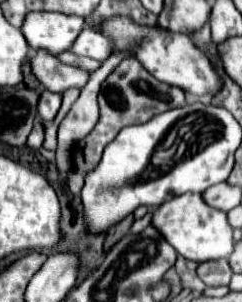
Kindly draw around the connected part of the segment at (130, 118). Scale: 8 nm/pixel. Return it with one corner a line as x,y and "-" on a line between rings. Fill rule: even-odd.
125,58
117,66
117,70
113,70
113,74
109,74
105,78
105,82
101,84
97,100
99,100
99,120
97,120
95,128
85,136
85,146
83,146
83,140
81,140
73,146
73,152
71,152
73,166
67,172
67,186
69,186
71,194
75,194
75,196
81,192
85,176
99,164
99,158
101,158
105,146
109,142
113,142
113,138
119,134
119,130
123,130
125,126
131,126
131,124
145,124
147,120
151,120
153,116
157,116
161,112
183,106
185,104
185,94
179,88
163,84
157,78
153,78
141,66
139,60

